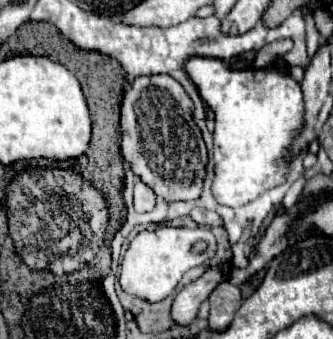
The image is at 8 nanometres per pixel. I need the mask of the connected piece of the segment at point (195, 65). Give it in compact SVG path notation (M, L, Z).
M201 56L189 58L185 70L197 84L201 98L215 112L213 198L223 206L239 208L265 190L283 184L289 172L285 150L293 134L303 126L301 86L275 68L227 70L221 60Z

